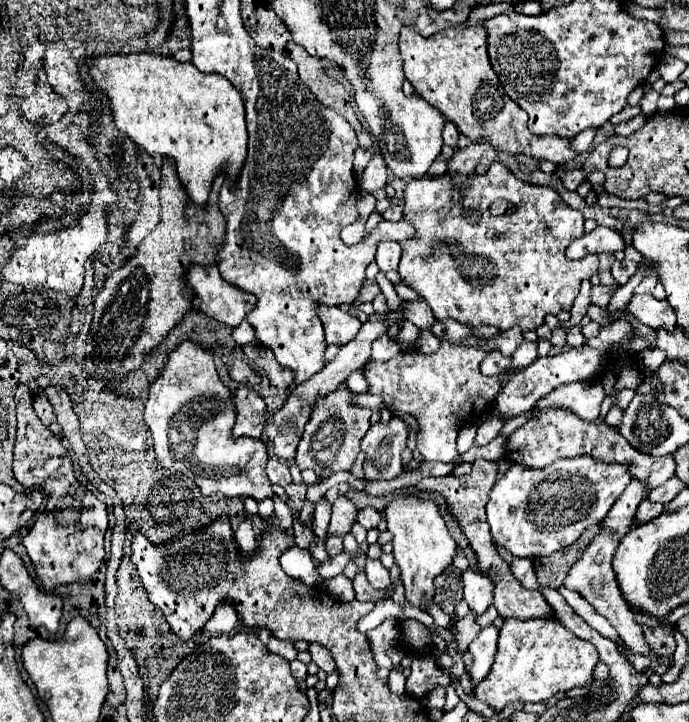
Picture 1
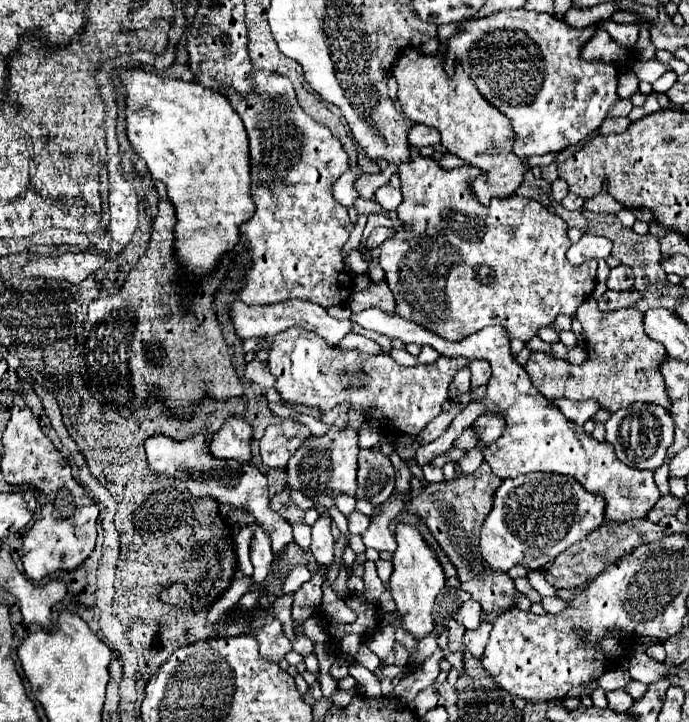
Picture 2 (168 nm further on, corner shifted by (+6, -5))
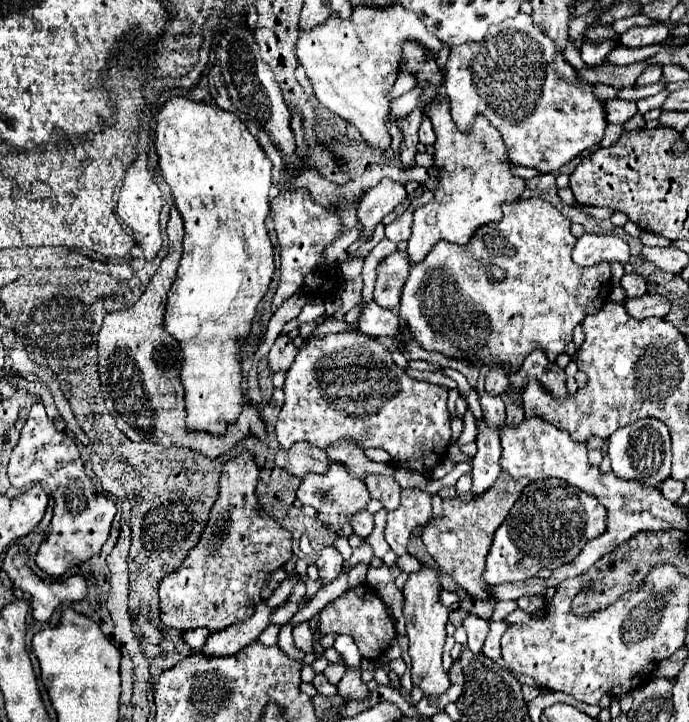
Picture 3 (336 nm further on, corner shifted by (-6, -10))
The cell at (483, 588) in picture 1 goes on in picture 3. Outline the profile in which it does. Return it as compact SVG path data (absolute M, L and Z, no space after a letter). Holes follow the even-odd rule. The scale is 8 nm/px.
M468 615L462 625L464 625L466 633L468 633L466 647L470 647L472 653L480 653L480 649L484 645L484 639L488 635L488 621L486 619L480 619L476 615Z

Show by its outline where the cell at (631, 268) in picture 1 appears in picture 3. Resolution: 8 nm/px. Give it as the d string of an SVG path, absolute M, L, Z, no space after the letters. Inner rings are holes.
M626 273L620 281L626 297L640 297L646 293L646 279L638 273Z

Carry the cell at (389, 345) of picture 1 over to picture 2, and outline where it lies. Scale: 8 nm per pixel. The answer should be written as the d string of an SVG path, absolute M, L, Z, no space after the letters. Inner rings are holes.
M350 332L350 334L340 342L340 346L342 346L342 348L350 348L350 350L368 352L368 354L378 354L378 352L382 352L376 342L364 338L364 336L360 336L360 334L354 334L354 332Z

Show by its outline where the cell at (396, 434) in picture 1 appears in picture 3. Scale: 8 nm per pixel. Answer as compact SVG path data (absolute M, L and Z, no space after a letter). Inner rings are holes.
M368 475L366 487L372 499L378 499L386 511L398 509L400 505L400 485L390 475Z

